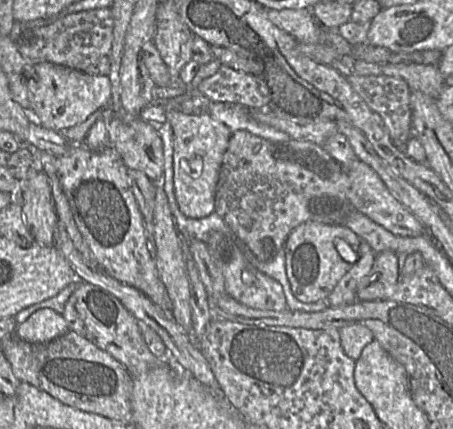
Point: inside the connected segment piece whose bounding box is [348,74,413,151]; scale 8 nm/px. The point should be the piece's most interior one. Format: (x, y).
(389, 96)

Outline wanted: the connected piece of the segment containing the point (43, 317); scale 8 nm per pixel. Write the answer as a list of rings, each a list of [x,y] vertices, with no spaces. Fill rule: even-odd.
[[[44,308],[33,313],[26,321],[18,324],[15,335],[30,343],[49,342],[69,331],[62,314]]]

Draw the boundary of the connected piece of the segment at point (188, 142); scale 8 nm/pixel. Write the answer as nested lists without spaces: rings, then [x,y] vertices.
[[[177,108],[167,109],[167,121],[173,132],[173,182],[179,210],[187,218],[206,217],[215,210],[216,187],[232,132],[208,112],[189,115]]]

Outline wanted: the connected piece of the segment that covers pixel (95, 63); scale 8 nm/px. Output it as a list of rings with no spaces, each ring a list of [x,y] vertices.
[[[110,7],[81,11],[19,31],[15,45],[29,64],[50,62],[91,75],[108,76],[111,68],[113,26]]]

